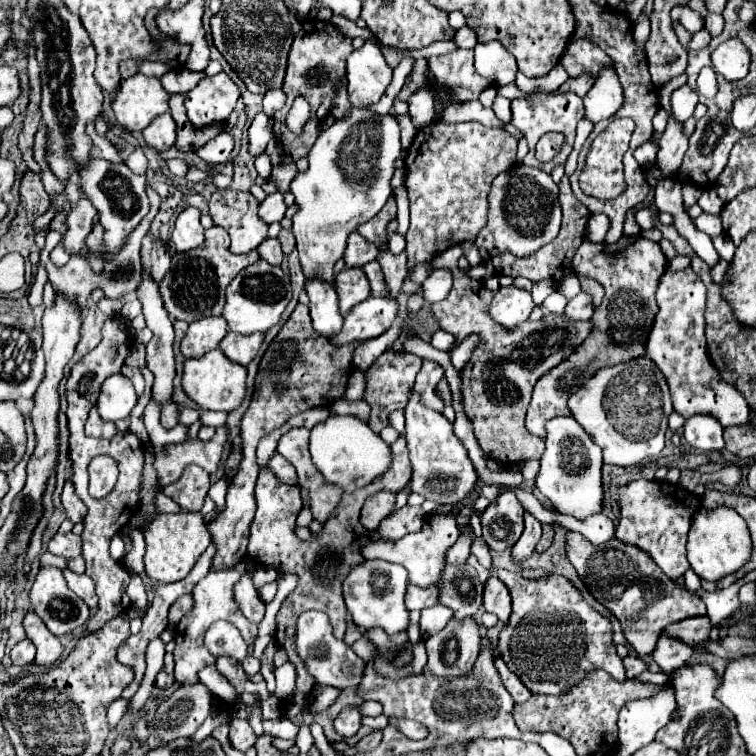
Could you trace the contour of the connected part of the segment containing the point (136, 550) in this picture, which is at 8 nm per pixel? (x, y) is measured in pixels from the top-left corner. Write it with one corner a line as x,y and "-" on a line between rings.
130,531
130,537
132,537
132,551
126,555
124,565
126,565
128,569
132,569
134,573
142,575
142,573
144,573
144,563
142,563
144,543
142,543
142,533
140,533
140,531

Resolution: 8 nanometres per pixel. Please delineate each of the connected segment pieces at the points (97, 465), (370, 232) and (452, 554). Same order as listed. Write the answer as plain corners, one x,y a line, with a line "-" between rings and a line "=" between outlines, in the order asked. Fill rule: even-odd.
100,455
88,465
88,475
90,475
90,495
96,499
106,497
114,489
118,477
116,461
=
394,197
388,199
386,207
382,207
382,211
374,219
370,219
362,227
358,227
358,231
372,243
382,245
382,243
386,243
386,225
392,217
394,217
=
466,525
466,527
462,527
462,533
460,533
460,537
458,537
458,541
448,549
448,561
450,563
464,563
466,559
468,559
468,555
470,555
470,545
472,545
472,539
474,537
474,531
472,531
472,527
470,525

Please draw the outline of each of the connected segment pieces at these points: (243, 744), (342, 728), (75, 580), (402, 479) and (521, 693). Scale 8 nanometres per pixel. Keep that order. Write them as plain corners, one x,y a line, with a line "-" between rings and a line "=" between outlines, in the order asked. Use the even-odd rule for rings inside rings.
234,717
230,721
230,741
234,747
238,747
240,751
248,751
254,743
256,743
256,735
252,731
252,727
248,725
246,719
240,719
240,717
=
348,707
348,709
344,709
344,711
336,717
334,729
336,729
336,733
338,733
340,737
348,739
348,737
356,735
356,731
360,729
360,719
362,719
360,711
358,711
356,707
=
68,567
64,569
64,579
68,583
68,587
88,605
88,607
96,607
98,597
94,593
94,581
88,575
76,575
72,573
=
400,435
396,439
394,445
390,445
392,449
392,465
390,469
380,475
372,485
370,489
376,491
376,489
386,489
386,491
392,491
392,493
398,493
402,491
402,487
410,481
410,459
408,459
408,447
406,447
406,439
404,435
=
496,659
496,667
498,667
498,671
500,671
500,675
502,675
502,681
504,681
504,685
506,685
506,689
508,689
508,693
514,697
514,701
516,703
524,703
524,701
528,701
530,699
530,691
524,687
524,683
506,667
506,663
502,661
502,659

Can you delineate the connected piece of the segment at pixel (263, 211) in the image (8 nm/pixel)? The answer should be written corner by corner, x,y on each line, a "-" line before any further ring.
272,193
272,195
268,195
268,197
260,203
260,207
258,207
258,215
260,215
260,219
266,221
266,223
282,221
284,213
286,213
286,205
284,205
282,193

